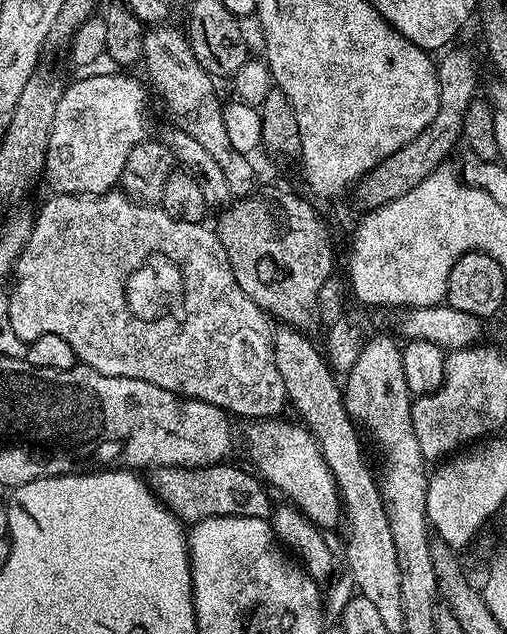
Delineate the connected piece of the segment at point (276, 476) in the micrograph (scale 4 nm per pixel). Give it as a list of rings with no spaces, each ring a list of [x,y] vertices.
[[[254,419],[246,429],[246,449],[250,452],[253,468],[271,490],[279,489],[285,500],[298,509],[319,529],[329,531],[343,516],[338,484],[324,463],[324,455],[316,439],[301,423],[289,425],[283,419]]]

